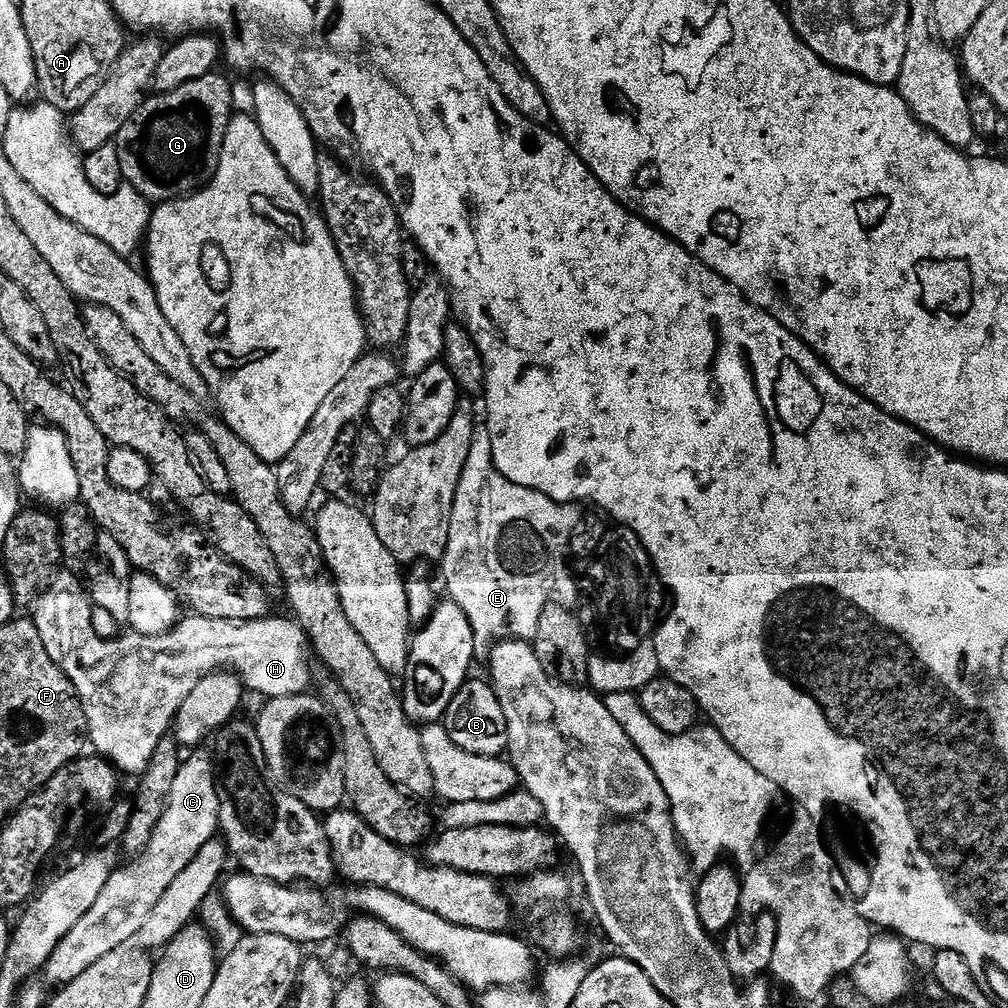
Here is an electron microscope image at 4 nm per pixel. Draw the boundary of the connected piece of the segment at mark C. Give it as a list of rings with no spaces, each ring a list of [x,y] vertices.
[[[203,750],[193,751],[192,757],[185,759],[181,763],[178,770],[178,778],[174,778],[174,786],[170,790],[170,798],[166,806],[166,814],[162,814],[162,822],[158,822],[158,826],[154,830],[154,838],[150,838],[150,842],[145,846],[144,851],[139,853],[128,865],[117,867],[113,872],[110,882],[106,882],[106,887],[102,889],[102,894],[98,894],[98,902],[94,902],[94,906],[90,906],[90,914],[86,914],[86,918],[82,918],[82,922],[78,922],[78,926],[74,926],[74,930],[70,930],[70,934],[66,934],[66,938],[62,938],[62,942],[58,942],[58,946],[54,950],[54,954],[50,954],[46,958],[46,963],[42,969],[42,976],[45,976],[50,983],[55,986],[63,986],[74,982],[76,978],[81,977],[90,966],[100,958],[115,950],[126,938],[133,937],[142,929],[146,918],[150,915],[157,905],[162,894],[166,893],[166,888],[170,886],[170,882],[178,877],[178,874],[194,861],[195,855],[198,854],[202,846],[211,840],[217,839],[220,832],[220,789],[218,787],[218,768],[214,763],[214,756],[211,751],[202,752]]]

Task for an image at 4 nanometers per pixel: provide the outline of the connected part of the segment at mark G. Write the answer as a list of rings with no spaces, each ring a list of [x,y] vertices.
[[[213,70],[202,78],[194,78],[194,82],[186,82],[169,92],[149,95],[114,137],[118,159],[122,162],[124,184],[138,190],[138,194],[142,194],[145,200],[152,202],[155,201],[155,196],[164,195],[168,198],[183,198],[200,191],[214,178],[220,165],[228,124],[234,115],[232,84],[218,73],[219,71]]]

